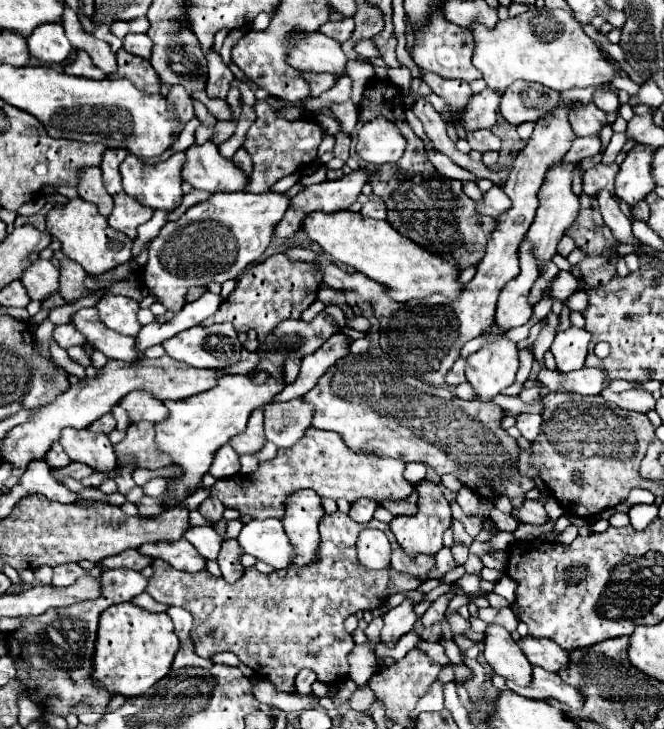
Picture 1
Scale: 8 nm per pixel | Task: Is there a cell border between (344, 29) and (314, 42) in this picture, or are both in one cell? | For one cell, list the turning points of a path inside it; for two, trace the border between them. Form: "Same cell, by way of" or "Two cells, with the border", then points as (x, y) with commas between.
Two cells, with the border (318, 31), (320, 31), (320, 33), (323, 33), (324, 35), (327, 35), (328, 37), (334, 38), (336, 41), (338, 41), (338, 43), (341, 44)

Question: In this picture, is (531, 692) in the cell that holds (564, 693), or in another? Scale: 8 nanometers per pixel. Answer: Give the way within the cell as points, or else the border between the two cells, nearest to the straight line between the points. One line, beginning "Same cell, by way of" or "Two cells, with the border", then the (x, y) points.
Same cell, by way of (547, 692)

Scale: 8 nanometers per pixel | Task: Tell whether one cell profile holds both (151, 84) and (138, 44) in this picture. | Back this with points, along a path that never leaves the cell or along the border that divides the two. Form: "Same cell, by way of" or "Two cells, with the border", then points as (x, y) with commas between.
Two cells, with the border (123, 48), (126, 51), (129, 51), (130, 53), (137, 55), (138, 57), (143, 57), (144, 59), (150, 60)

